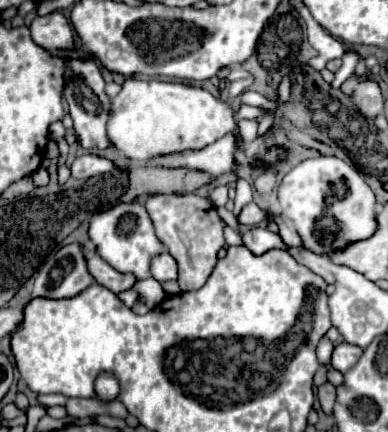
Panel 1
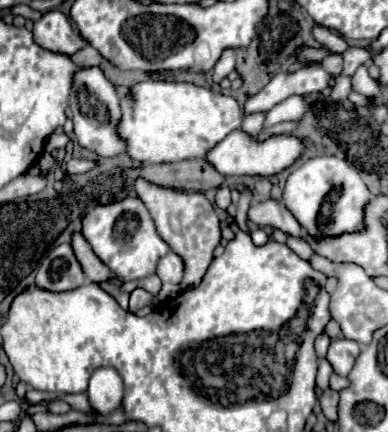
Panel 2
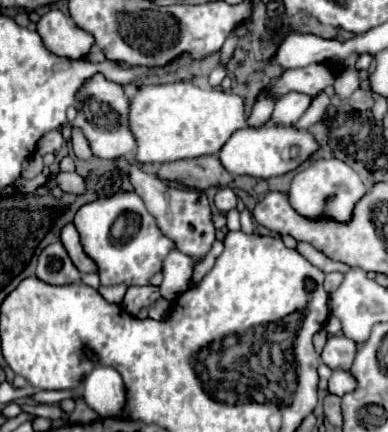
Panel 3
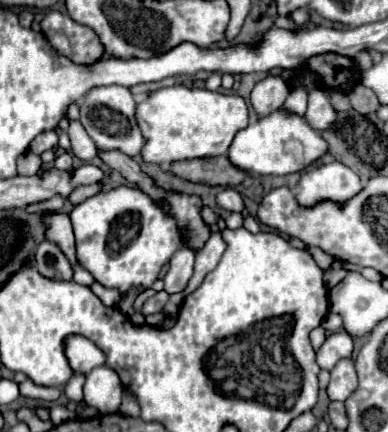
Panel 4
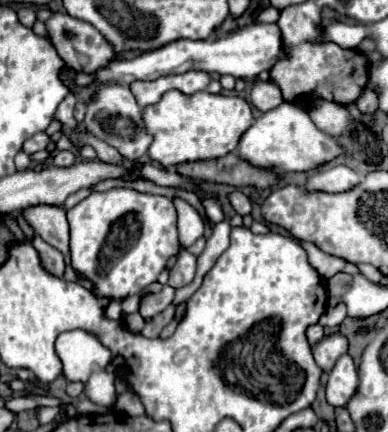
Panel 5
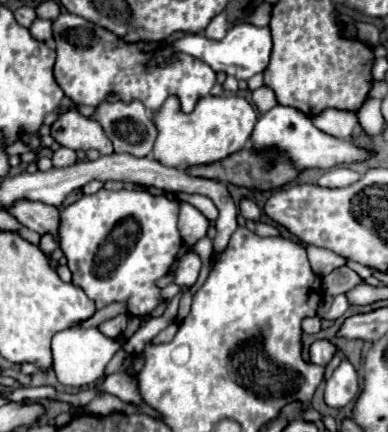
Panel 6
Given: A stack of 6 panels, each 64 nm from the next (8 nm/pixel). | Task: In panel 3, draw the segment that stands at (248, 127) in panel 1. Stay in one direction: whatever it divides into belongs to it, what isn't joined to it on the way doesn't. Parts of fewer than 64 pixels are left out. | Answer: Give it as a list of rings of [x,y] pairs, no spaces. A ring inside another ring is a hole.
[[[260,98],[260,100],[254,104],[254,108],[252,108],[250,116],[248,116],[248,126],[258,128],[258,126],[266,124],[268,118],[270,118],[270,114],[272,114],[272,108],[274,108],[274,100],[270,100],[270,98]]]

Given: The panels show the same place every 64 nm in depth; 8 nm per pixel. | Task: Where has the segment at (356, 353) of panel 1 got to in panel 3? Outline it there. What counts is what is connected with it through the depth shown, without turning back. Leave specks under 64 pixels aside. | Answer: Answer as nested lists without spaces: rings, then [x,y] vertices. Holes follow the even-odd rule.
[[[340,334],[328,338],[322,352],[322,362],[332,370],[348,370],[352,366],[354,356],[356,356],[356,342]]]

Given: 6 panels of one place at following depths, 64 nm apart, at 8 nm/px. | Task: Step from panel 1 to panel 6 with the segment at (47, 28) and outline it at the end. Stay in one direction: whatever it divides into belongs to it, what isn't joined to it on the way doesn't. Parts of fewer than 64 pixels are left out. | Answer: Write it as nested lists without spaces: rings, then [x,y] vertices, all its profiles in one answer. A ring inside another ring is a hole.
[[[60,14],[52,20],[52,32],[56,42],[56,66],[54,76],[60,88],[74,104],[98,106],[102,100],[140,100],[148,110],[158,110],[162,102],[174,94],[180,98],[182,110],[192,112],[198,98],[208,96],[210,88],[216,84],[216,74],[204,62],[194,60],[192,56],[180,56],[168,68],[148,70],[146,62],[150,54],[144,54],[138,44],[128,44],[114,36],[112,32],[88,22],[86,18],[74,14]]]

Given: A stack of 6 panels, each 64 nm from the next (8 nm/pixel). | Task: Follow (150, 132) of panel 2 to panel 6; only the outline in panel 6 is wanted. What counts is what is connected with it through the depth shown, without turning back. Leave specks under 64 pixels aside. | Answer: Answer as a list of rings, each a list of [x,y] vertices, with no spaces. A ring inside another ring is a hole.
[[[170,96],[152,114],[152,120],[158,130],[152,156],[164,166],[188,168],[222,160],[244,148],[258,116],[256,110],[240,96],[204,96],[196,102],[196,108],[190,114],[180,110],[180,100],[176,100],[176,96]]]

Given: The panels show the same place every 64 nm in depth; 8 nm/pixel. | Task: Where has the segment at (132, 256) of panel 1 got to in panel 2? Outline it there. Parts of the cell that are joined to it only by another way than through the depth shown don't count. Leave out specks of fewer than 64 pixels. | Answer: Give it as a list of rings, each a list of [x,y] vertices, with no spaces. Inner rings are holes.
[[[128,196],[122,202],[90,208],[82,224],[82,236],[88,240],[96,256],[122,280],[140,280],[144,276],[152,276],[160,256],[170,250],[168,244],[158,236],[144,202],[134,196]]]

